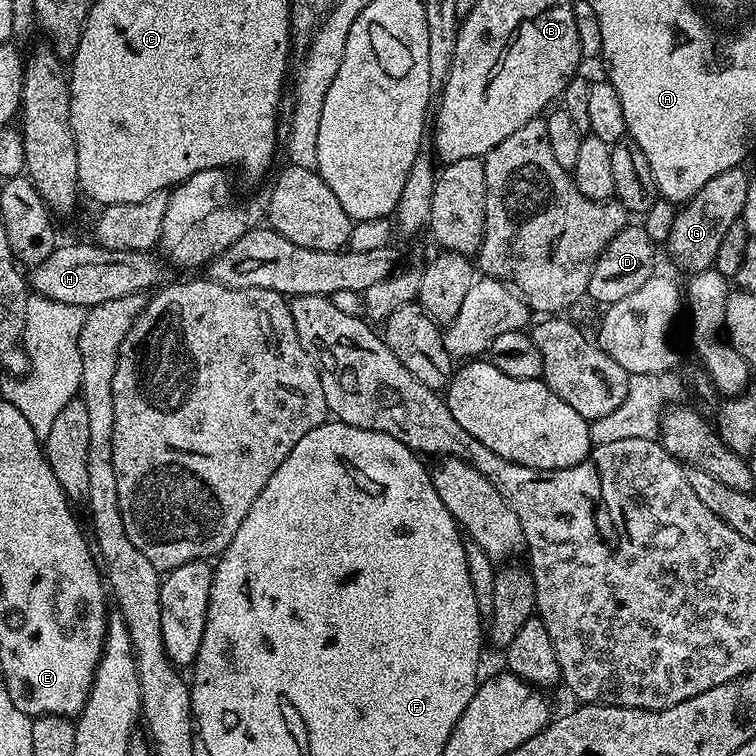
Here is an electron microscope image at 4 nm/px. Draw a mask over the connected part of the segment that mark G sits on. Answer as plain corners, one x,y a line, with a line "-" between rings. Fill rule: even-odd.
739,167
714,174
714,178
710,178
710,182
706,182
706,186
702,186
702,190
698,190
698,194
694,194
694,198
690,198
677,211
680,213
671,217
673,220
672,229
668,232
668,248
673,258
682,267
688,268
689,273
702,272
715,265
718,245
726,235
726,230
730,230
730,226
743,217
750,183
750,177
744,171
743,167

